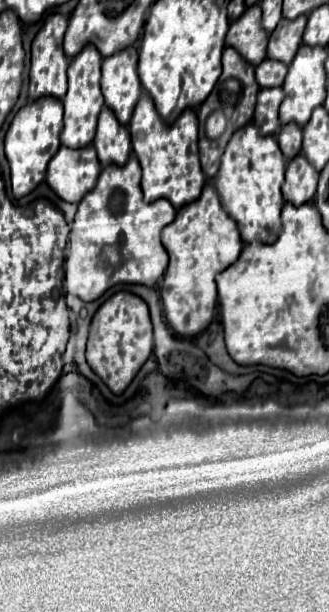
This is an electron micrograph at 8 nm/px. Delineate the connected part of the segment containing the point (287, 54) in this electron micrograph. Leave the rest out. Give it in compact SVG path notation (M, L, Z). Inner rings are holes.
M299 16L295 20L283 18L279 22L279 28L275 28L275 32L271 32L269 36L267 58L279 60L283 64L291 64L301 46L305 24L307 24L307 16Z

